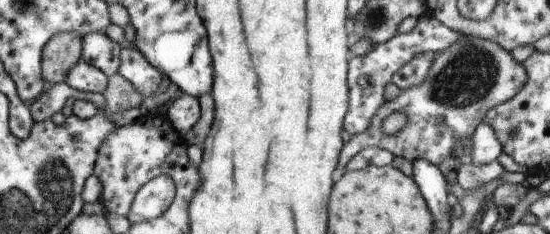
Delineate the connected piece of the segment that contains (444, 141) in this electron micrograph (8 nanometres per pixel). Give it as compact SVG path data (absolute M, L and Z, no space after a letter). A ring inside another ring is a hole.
M464 37L460 43L454 43L442 53L432 55L432 65L424 85L402 91L394 101L386 101L374 113L368 129L344 143L338 165L344 167L344 163L358 151L380 147L382 151L390 151L394 157L404 157L412 163L416 159L424 159L438 167L454 153L456 145L472 137L482 117L492 107L512 99L512 95L518 93L524 83L526 71L520 63L510 59L508 51L478 37ZM392 113L406 115L406 125L398 133L386 135L382 129L384 119Z

